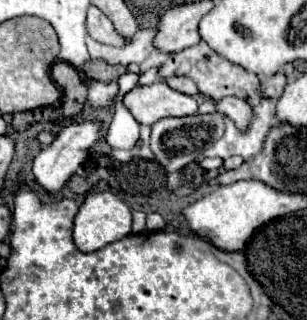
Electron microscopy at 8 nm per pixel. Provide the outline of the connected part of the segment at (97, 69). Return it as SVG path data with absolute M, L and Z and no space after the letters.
M90 62L84 66L84 72L88 74L88 78L96 78L96 80L116 80L120 74L126 72L124 66L108 66L106 62Z

